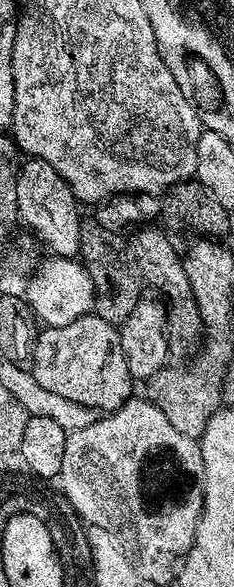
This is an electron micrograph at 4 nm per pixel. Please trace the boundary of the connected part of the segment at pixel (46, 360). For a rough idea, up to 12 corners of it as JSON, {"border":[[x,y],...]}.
{"border":[[94,311],[43,328],[40,387],[112,413],[136,385],[119,326]]}

